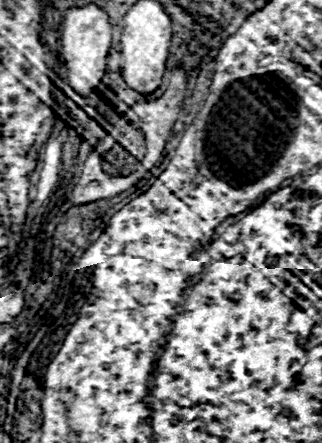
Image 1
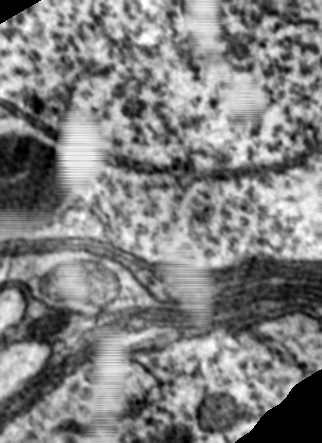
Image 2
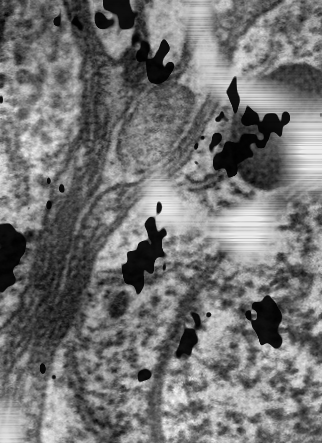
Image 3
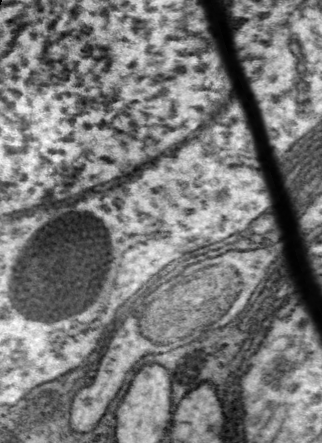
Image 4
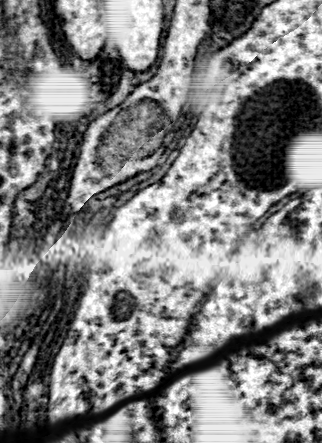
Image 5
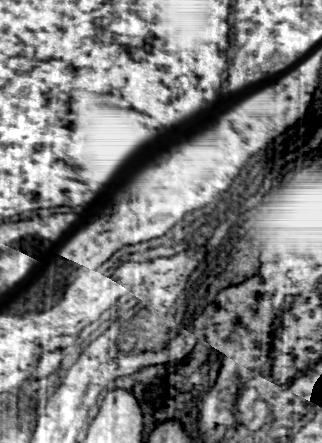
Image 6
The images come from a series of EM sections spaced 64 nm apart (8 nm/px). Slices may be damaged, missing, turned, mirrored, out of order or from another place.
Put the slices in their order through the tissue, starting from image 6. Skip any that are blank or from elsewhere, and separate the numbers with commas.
6, 5, 4, 3, 2, 1

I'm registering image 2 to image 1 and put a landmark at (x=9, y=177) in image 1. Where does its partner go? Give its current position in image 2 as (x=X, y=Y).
(x=169, y=367)

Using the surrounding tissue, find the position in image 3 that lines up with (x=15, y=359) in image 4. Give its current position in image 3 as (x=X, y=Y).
(x=303, y=24)

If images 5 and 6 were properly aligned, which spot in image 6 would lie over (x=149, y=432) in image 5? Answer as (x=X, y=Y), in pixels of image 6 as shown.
(x=244, y=11)

